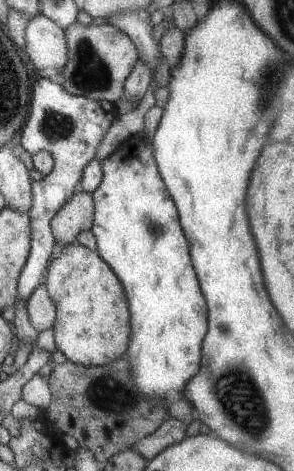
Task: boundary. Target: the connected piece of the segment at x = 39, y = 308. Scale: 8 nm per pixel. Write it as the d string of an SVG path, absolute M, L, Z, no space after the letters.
M43 284L37 285L26 301L27 317L37 333L51 327L55 318L55 307Z

